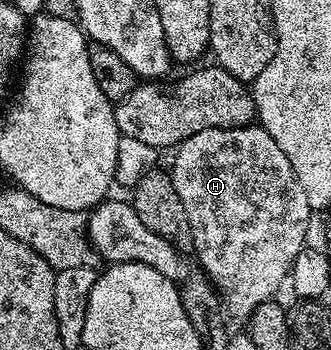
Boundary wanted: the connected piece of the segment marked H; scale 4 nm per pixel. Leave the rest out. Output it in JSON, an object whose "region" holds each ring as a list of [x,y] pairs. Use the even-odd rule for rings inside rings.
{"region":[[[252,124],[243,128],[207,128],[204,131],[196,132],[187,140],[181,142],[174,152],[175,159],[172,167],[169,167],[169,174],[175,186],[175,191],[179,194],[179,199],[183,202],[183,207],[186,208],[187,219],[191,225],[192,233],[192,248],[196,251],[200,265],[198,265],[209,277],[211,283],[221,292],[222,302],[224,303],[226,312],[231,316],[248,320],[257,306],[261,306],[265,301],[272,300],[276,295],[282,283],[288,280],[290,268],[293,266],[295,256],[299,251],[306,248],[307,235],[311,225],[311,216],[313,210],[307,201],[307,195],[303,192],[303,187],[300,186],[298,177],[294,173],[294,168],[291,167],[291,161],[287,159],[287,155],[280,150],[278,143],[267,131],[260,125]]]}

